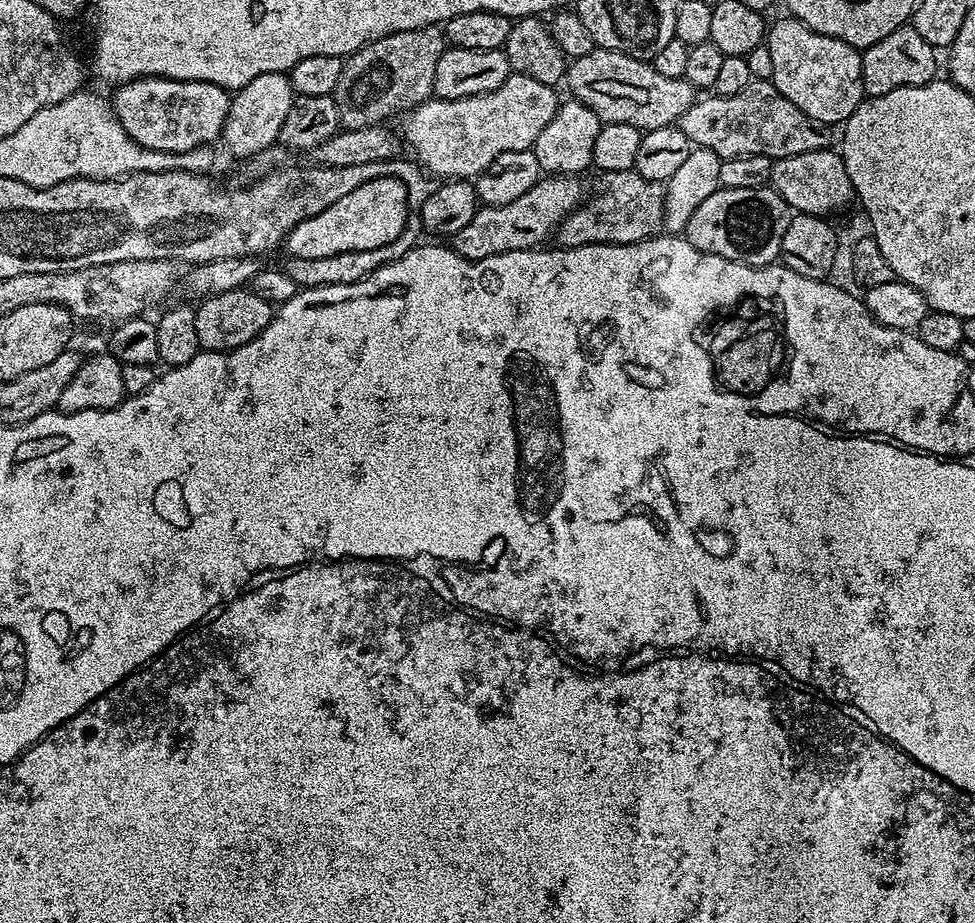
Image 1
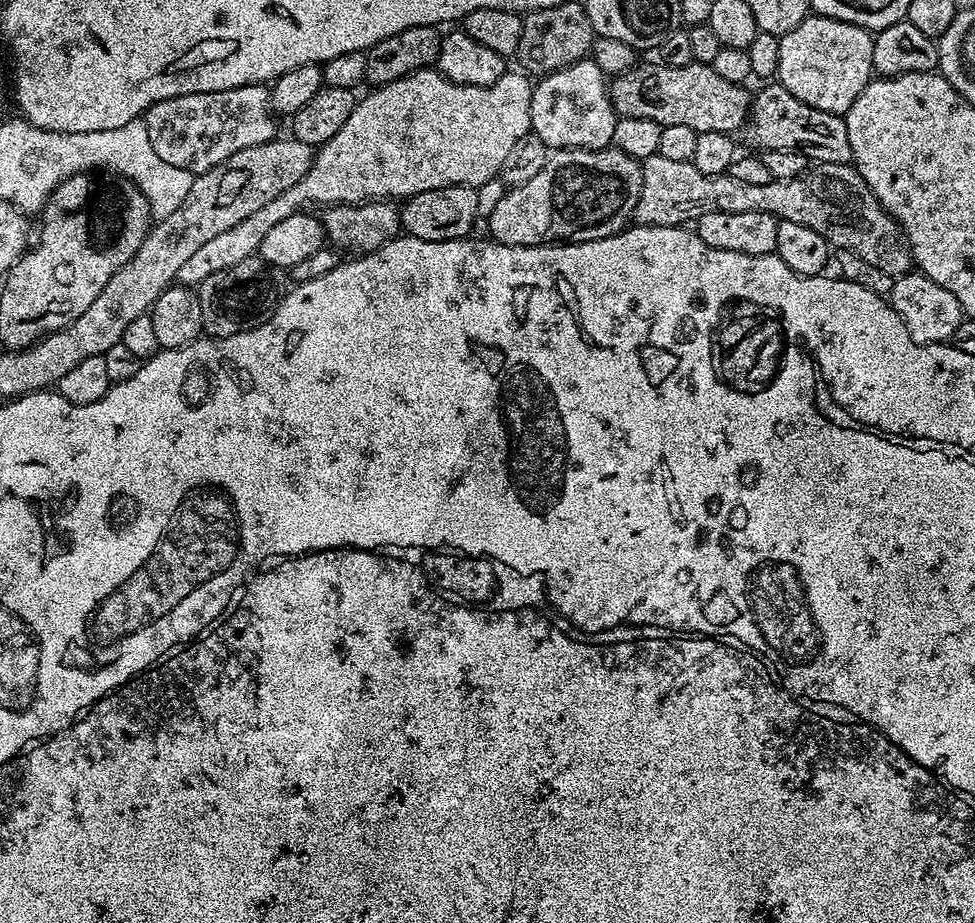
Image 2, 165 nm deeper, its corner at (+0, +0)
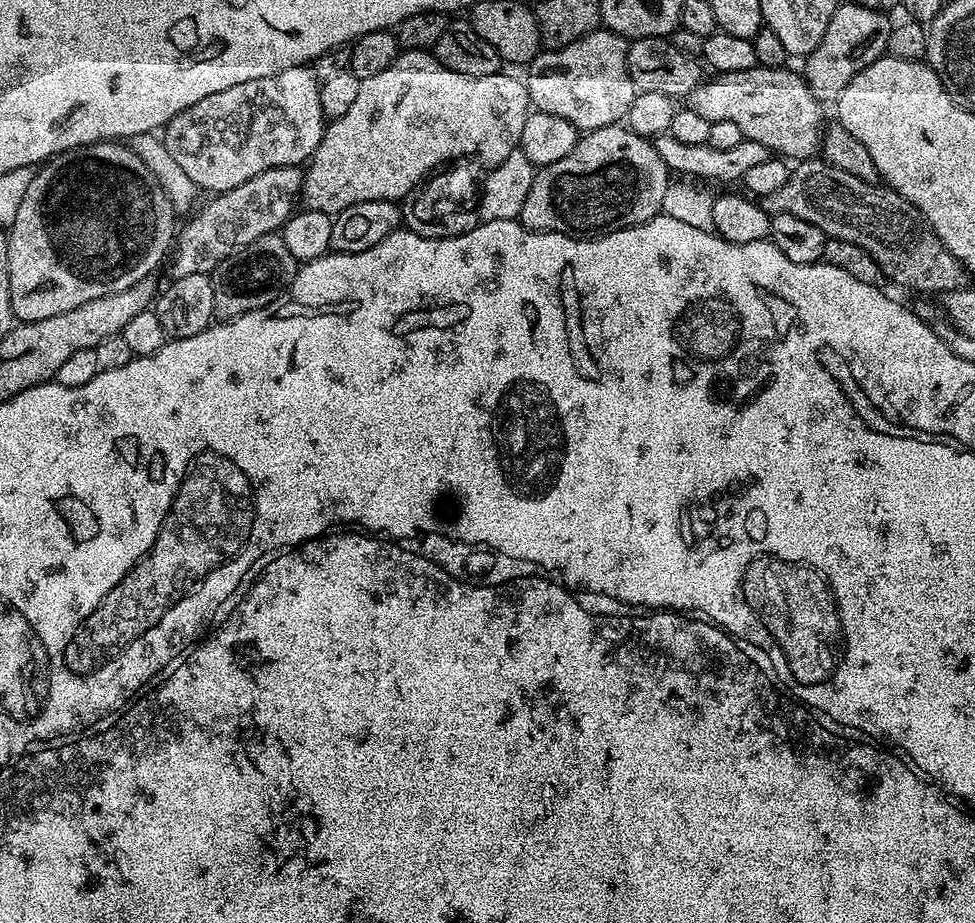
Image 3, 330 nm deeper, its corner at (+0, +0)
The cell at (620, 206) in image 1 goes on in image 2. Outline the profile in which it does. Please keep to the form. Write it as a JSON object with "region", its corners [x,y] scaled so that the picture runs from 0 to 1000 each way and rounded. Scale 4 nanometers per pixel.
{"region":[[[676,167],[658,176],[661,200],[654,210],[654,223],[650,231],[653,244],[671,245],[705,244],[720,232],[739,230],[741,232],[762,232],[777,228],[790,232],[797,238],[818,241],[831,245],[847,258],[854,270],[863,269],[888,280],[892,288],[901,288],[916,301],[936,294],[935,272],[931,269],[919,237],[901,219],[901,215],[888,202],[888,197],[878,187],[874,178],[834,177],[824,191],[802,193],[785,198],[757,197],[749,190],[729,191],[720,189],[710,174],[690,176]]]}

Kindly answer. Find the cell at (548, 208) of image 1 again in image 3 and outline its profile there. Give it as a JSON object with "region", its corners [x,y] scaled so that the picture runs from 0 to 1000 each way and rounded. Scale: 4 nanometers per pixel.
{"region":[[[639,133],[627,134],[598,144],[581,171],[572,171],[572,176],[551,185],[544,210],[539,210],[539,219],[535,219],[531,238],[545,251],[571,251],[592,258],[619,256],[624,251],[661,243],[678,233],[686,200],[687,187],[672,155],[664,147],[650,145]]]}

